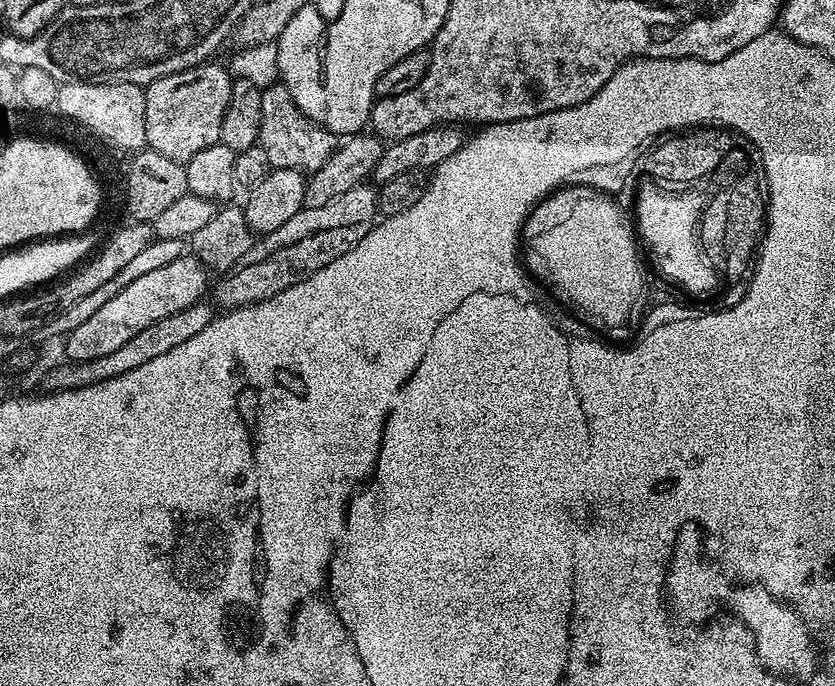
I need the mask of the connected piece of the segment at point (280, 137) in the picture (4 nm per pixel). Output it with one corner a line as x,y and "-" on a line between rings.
275,83
262,91
262,126
258,147
266,150
266,158
270,158
273,168
289,168
305,174
317,172
326,166
326,158
336,152
338,137
316,120
311,120
308,113
298,110
290,90
286,90
283,83

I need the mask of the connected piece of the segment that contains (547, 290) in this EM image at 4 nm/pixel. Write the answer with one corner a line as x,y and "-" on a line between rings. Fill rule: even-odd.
632,180
632,184
620,184
620,188
612,188
612,192
604,192
604,188
596,188
596,184
564,188
564,192
560,192
560,188
551,188
550,194
544,195
548,212
540,208
540,212
536,212
536,216
532,216
532,220
528,220
524,228
516,228
516,248
512,248
512,256
516,256
516,272
520,272
524,288
528,288
528,304
531,308
542,310
545,318
555,320
557,329
562,330
564,344
588,342
590,346
609,348
610,354
631,354
632,348
640,348
640,332
648,332
648,316
656,316
656,308
684,308
684,296
680,296
680,304
676,304
676,296
672,296
672,280
656,276
656,260
652,260
652,248
648,248
648,240
640,236
640,216
636,216
636,208
640,208
640,204
632,204
624,188
628,188
628,192
636,192
640,184
-
572,192
592,192
592,196
600,196
604,204
612,204
612,208
616,208
616,216
624,220
628,236
632,236
632,252
636,252
636,268
640,268
640,316
636,316
636,324
632,324
632,332
628,332
628,336
608,336
604,328
596,328
596,324
592,324
592,320
588,320
588,316
584,316
584,312
580,312
580,308
576,308
572,300
564,300
564,296
560,296
560,292
556,292
556,288
552,288
552,284
548,284
548,280
540,276
540,272
532,272
532,264
528,264
528,232
536,232
532,240
544,240
540,232
552,232
552,220
556,220
556,232
560,232
560,224
564,224
564,212
568,212
568,204
572,204
572,200
568,200
-
552,212
556,212
556,216
552,216

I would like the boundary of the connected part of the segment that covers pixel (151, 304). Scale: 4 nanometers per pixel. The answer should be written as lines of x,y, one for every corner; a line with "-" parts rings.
191,254
174,258
158,270
153,270
142,278
130,282
122,294
114,294
110,302
106,302
78,330
68,333
63,341
64,352
69,361
93,360
103,358
113,350
119,350
130,338
135,338
146,326
154,326
154,322
178,314
178,310
186,310
186,306
201,303
204,291
208,288
209,269
202,261

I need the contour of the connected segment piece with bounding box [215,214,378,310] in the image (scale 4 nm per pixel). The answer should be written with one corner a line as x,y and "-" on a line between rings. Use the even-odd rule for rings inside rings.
370,214
368,218
352,222
352,224
346,224
346,222
340,226
328,224
326,228
314,230
294,242
282,244
282,246
266,252
264,264
258,264
258,260
256,260
256,266
244,270
240,276
234,274
234,278
230,278
225,275
221,279
221,284
216,288
217,301
215,300
215,303
217,305
220,303
221,309
224,310
244,308
248,304
257,304
270,299
274,294
310,278
310,274
314,274
318,270
331,269
337,262
345,259
351,248
358,246
358,242
362,242
362,238
366,238
366,234
370,234
370,230
377,222
378,214

